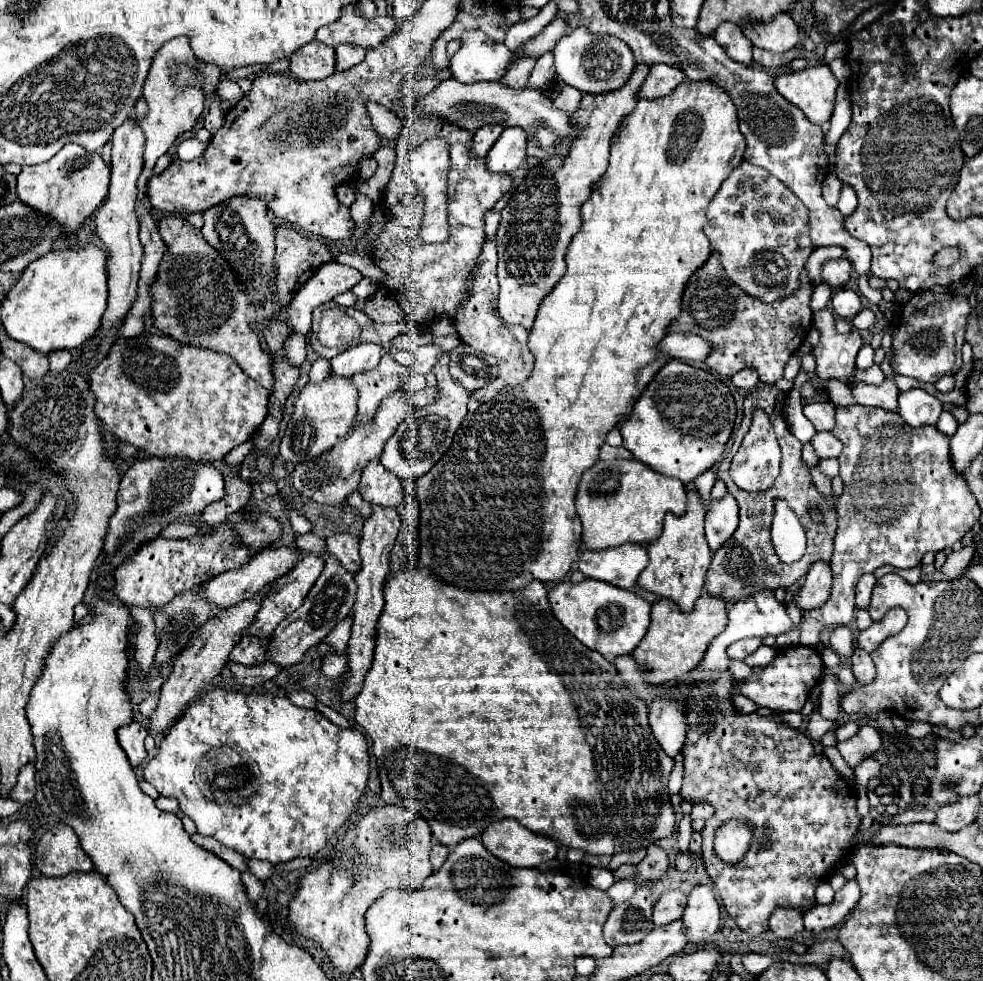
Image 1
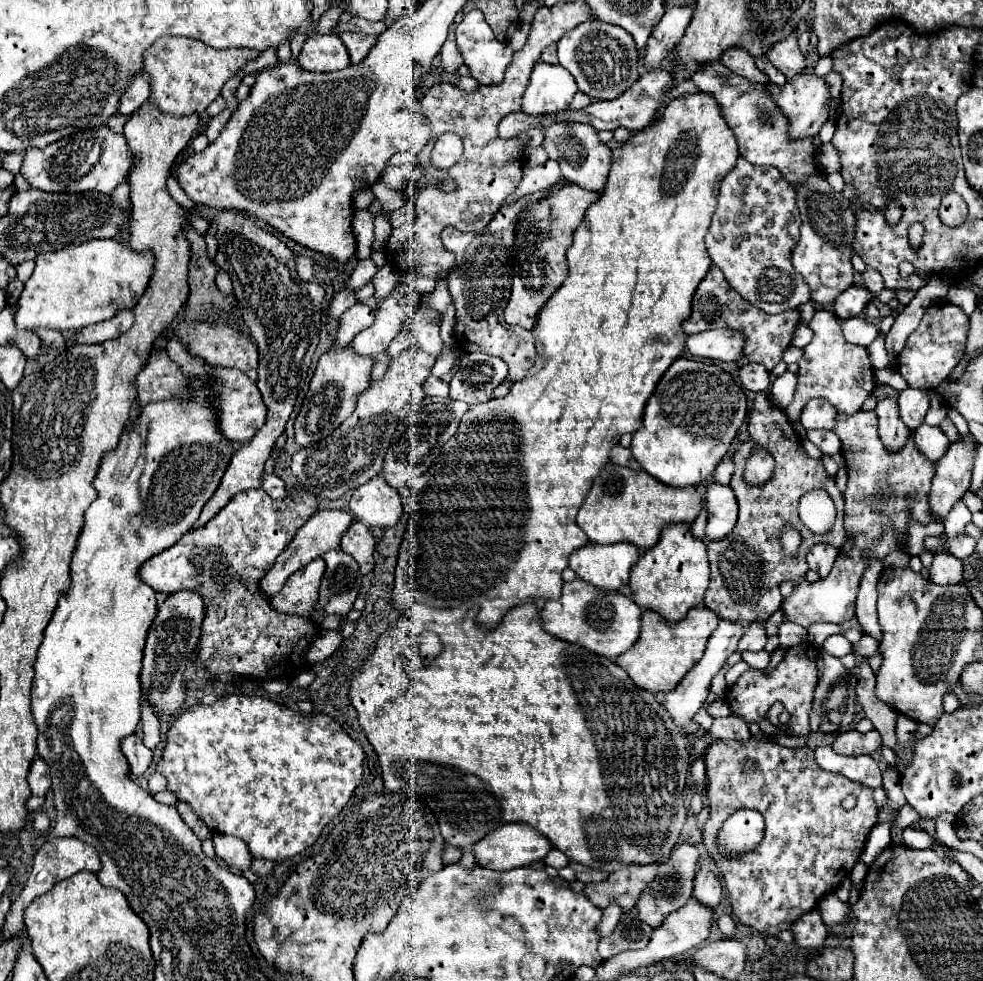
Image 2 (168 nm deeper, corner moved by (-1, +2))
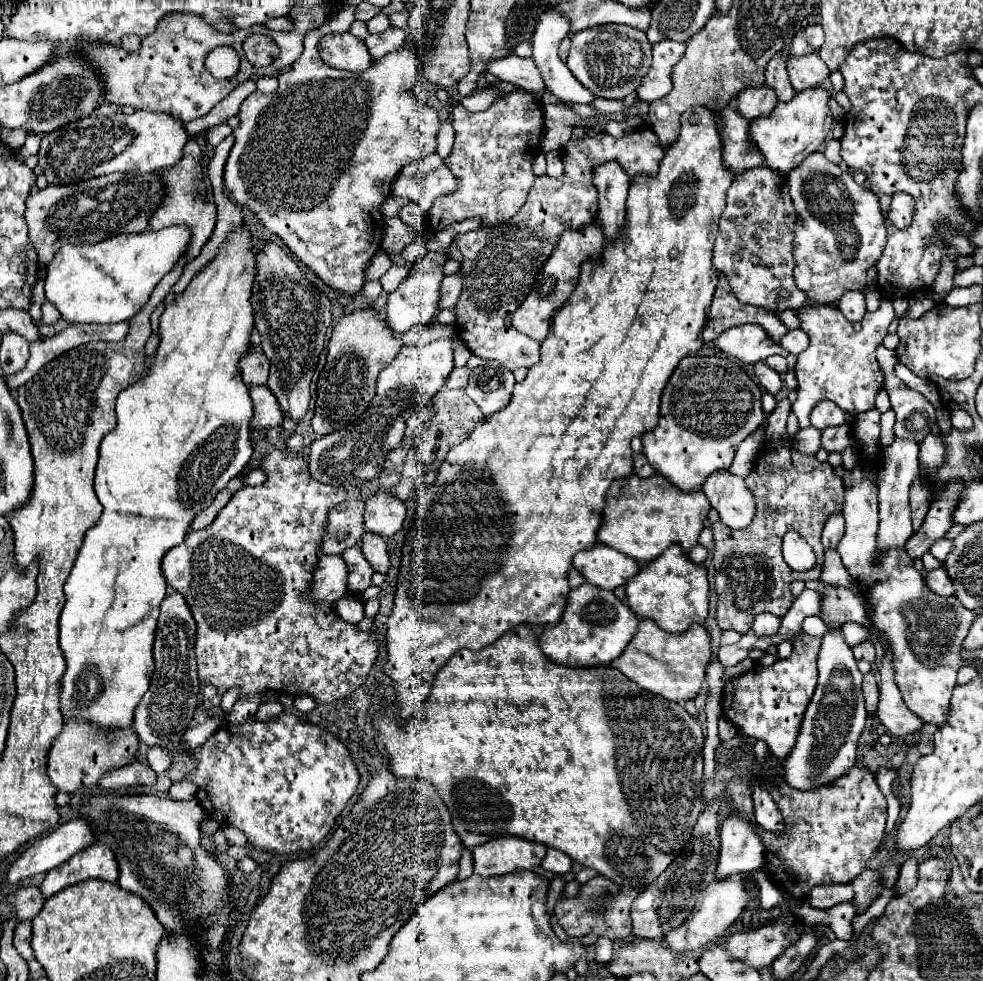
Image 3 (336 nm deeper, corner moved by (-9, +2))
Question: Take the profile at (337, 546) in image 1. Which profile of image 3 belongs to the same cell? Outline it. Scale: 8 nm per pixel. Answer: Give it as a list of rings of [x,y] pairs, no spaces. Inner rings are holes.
[[[367,531],[361,539],[361,551],[365,555],[365,559],[371,563],[373,571],[377,573],[387,573],[389,569],[389,555],[387,555],[387,545],[385,541],[377,535]]]

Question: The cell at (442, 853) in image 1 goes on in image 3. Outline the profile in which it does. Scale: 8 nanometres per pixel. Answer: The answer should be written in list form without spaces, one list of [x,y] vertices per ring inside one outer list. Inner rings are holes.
[[[463,849],[461,861],[459,861],[459,879],[467,879],[473,873],[473,855],[469,849]]]

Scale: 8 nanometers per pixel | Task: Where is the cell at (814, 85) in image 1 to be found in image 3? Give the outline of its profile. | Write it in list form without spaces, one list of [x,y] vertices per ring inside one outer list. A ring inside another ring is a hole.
[[[821,87],[805,89],[795,93],[795,97],[787,103],[779,101],[771,115],[767,117],[757,117],[751,121],[751,139],[759,147],[759,151],[767,159],[767,167],[787,175],[793,167],[797,167],[807,155],[815,153],[823,141],[827,139],[833,119],[831,119],[831,109],[829,109],[829,91]]]

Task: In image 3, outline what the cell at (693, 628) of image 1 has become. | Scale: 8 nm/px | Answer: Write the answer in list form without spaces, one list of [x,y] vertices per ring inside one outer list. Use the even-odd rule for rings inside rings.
[[[641,619],[639,631],[633,637],[631,645],[611,663],[619,667],[623,675],[635,681],[639,687],[649,693],[661,695],[669,701],[691,701],[699,693],[705,681],[705,669],[711,661],[711,633],[703,623],[691,625],[685,633],[665,633],[651,619]]]

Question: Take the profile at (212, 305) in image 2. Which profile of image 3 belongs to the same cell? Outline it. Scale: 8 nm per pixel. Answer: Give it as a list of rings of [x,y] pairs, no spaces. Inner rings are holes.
[[[253,349],[239,361],[239,371],[243,375],[245,385],[265,385],[269,375],[269,361],[265,355],[255,353]]]

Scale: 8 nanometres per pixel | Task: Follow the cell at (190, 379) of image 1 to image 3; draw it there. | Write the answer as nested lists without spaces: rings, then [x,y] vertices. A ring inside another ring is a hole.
[[[251,385],[249,395],[253,401],[251,429],[269,429],[283,423],[283,413],[279,409],[279,403],[265,385]]]

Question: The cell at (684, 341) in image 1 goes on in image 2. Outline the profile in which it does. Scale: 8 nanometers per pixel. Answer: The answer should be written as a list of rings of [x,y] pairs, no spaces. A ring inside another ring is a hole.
[[[711,329],[687,337],[687,351],[693,357],[735,363],[743,353],[743,335],[735,329]]]

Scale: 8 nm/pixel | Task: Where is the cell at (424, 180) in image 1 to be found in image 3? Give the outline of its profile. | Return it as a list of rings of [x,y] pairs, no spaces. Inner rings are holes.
[[[643,127],[639,133],[627,135],[627,137],[611,137],[611,135],[595,135],[589,139],[581,139],[581,141],[569,141],[563,147],[563,165],[565,165],[565,175],[561,179],[549,179],[549,177],[537,177],[531,193],[527,197],[527,203],[519,209],[519,213],[515,213],[511,219],[503,221],[503,225],[493,225],[493,227],[483,227],[477,231],[469,231],[469,233],[459,233],[453,243],[457,245],[457,249],[463,255],[463,291],[461,297],[455,305],[457,311],[457,325],[455,325],[455,333],[457,337],[471,349],[473,355],[477,357],[495,357],[503,367],[507,367],[509,371],[515,371],[519,367],[533,367],[541,355],[539,349],[541,345],[537,341],[533,341],[531,337],[519,333],[513,325],[511,325],[511,315],[513,311],[521,305],[523,297],[527,297],[527,293],[531,291],[531,285],[539,273],[539,265],[543,265],[543,261],[547,259],[547,253],[551,253],[551,249],[555,247],[555,241],[559,239],[559,233],[567,227],[577,227],[591,221],[591,217],[595,217],[597,213],[597,193],[595,193],[595,185],[591,181],[591,171],[595,165],[605,163],[605,161],[617,161],[623,165],[623,169],[629,173],[629,177],[633,177],[635,173],[657,173],[657,165],[663,159],[665,149],[661,147],[657,135],[649,129]]]

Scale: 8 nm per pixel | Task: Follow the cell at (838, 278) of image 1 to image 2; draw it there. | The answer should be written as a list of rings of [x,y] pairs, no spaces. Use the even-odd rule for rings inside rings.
[[[815,171],[811,177],[807,177],[807,185],[799,185],[795,193],[803,223],[801,239],[791,255],[793,267],[809,285],[811,301],[819,305],[833,303],[847,287],[853,285],[851,237],[855,237],[855,213],[851,209],[851,201],[845,199],[843,193],[833,191],[821,171]]]

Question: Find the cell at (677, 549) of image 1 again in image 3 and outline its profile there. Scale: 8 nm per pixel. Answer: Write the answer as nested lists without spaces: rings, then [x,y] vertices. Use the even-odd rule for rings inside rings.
[[[671,545],[655,561],[643,565],[643,569],[627,581],[627,605],[639,615],[653,619],[661,629],[671,633],[683,633],[691,623],[705,623],[709,613],[709,579],[703,563],[693,563],[681,545]]]

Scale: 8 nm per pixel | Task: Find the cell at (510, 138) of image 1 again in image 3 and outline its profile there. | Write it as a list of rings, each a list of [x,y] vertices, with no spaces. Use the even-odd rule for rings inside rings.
[[[547,9],[543,13],[543,19],[539,19],[539,25],[535,27],[535,33],[533,33],[533,39],[531,39],[531,43],[533,43],[533,61],[541,71],[541,77],[545,81],[545,91],[549,91],[555,99],[559,99],[563,103],[591,103],[595,99],[593,93],[587,87],[579,85],[579,81],[575,81],[573,73],[567,69],[567,65],[557,55],[559,41],[563,41],[567,37],[567,33],[569,33],[567,19],[563,19],[561,13]]]

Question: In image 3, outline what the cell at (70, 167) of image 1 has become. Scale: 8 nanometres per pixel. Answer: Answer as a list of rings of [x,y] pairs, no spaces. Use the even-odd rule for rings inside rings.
[[[135,111],[133,115],[91,115],[83,117],[55,133],[43,135],[39,149],[39,167],[47,177],[47,183],[81,183],[87,179],[103,177],[109,173],[153,173],[163,167],[171,167],[183,155],[183,145],[191,135],[183,129],[183,123],[165,113]]]

